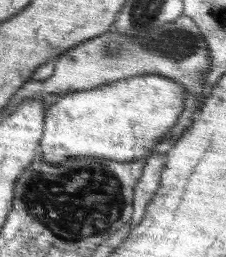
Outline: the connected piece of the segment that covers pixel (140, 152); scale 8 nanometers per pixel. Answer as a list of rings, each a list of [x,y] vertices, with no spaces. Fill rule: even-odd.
[[[145,74],[142,76],[133,76],[127,80],[119,80],[112,84],[102,85],[99,88],[93,88],[90,90],[81,90],[80,92],[65,93],[57,101],[57,103],[51,105],[48,109],[47,119],[44,125],[44,136],[41,137],[39,154],[51,165],[57,165],[61,161],[65,161],[69,158],[81,157],[107,157],[107,159],[117,159],[119,162],[129,162],[133,160],[144,159],[145,156],[156,153],[155,147],[158,143],[164,140],[169,131],[172,131],[173,127],[176,127],[177,120],[180,119],[184,109],[186,107],[186,90],[179,82],[173,81],[169,77],[161,77],[159,75]]]

